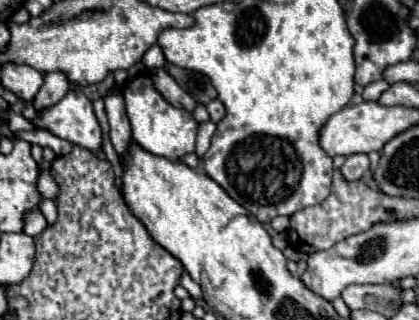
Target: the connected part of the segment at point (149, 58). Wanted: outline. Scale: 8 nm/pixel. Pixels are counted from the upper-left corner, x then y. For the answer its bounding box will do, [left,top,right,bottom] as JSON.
[141,45,165,69]

